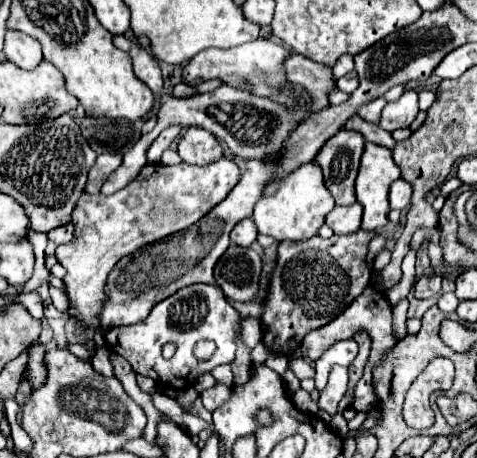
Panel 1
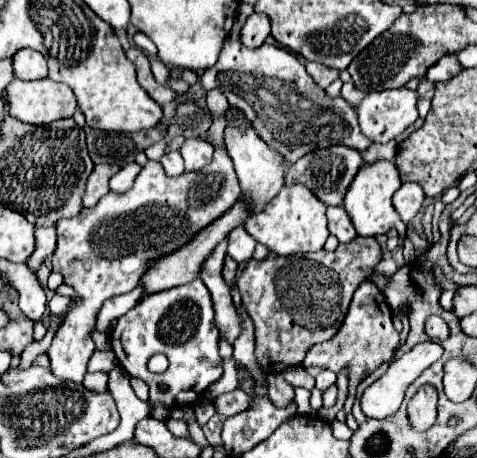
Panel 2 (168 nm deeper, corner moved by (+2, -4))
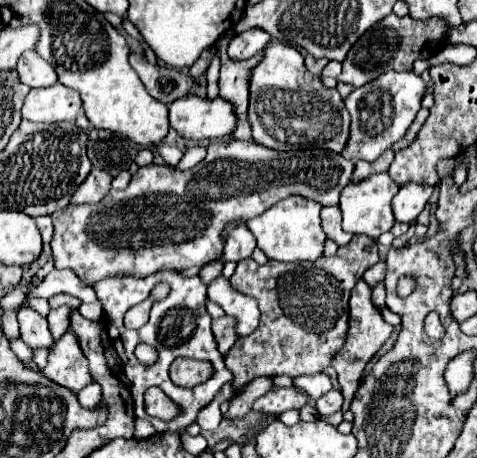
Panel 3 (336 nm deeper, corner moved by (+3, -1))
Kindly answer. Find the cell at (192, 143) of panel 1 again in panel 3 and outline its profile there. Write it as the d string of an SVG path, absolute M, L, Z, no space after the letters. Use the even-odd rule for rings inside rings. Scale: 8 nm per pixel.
M194 146L194 148L188 148L182 156L182 160L176 164L178 170L188 170L188 168L194 168L202 158L206 156L206 148L200 148L200 146Z

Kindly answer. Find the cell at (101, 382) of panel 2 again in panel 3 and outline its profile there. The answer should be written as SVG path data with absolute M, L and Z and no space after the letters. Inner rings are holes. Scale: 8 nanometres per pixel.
M94 382L94 386L86 386L78 394L78 402L82 408L94 408L100 402L100 386Z

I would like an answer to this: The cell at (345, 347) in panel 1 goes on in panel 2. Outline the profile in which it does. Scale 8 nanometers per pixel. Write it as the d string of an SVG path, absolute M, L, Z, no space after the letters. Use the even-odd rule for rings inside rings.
M323 369L315 379L317 379L317 383L315 383L315 387L317 389L321 389L321 391L325 391L329 385L333 385L335 383L335 373L333 371L329 371L329 369Z

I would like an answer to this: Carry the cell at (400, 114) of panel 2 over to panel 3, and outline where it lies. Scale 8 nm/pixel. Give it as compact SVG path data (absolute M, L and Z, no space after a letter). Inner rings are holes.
M384 72L372 82L354 88L348 98L344 98L344 106L352 116L350 122L350 138L342 156L346 160L378 160L394 142L402 140L408 126L416 118L420 110L420 102L426 94L426 82L414 72Z

